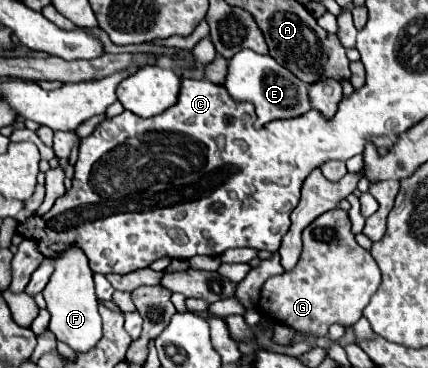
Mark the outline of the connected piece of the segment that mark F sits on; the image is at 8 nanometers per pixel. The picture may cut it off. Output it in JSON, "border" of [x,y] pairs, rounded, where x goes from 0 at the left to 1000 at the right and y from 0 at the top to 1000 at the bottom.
{"border":[[[166,666],[124,704],[129,736],[100,785],[110,840],[119,851],[114,894],[138,927],[152,927],[171,954],[208,954],[236,921],[236,861],[227,845],[227,802],[217,774],[217,736],[199,688]]]}

